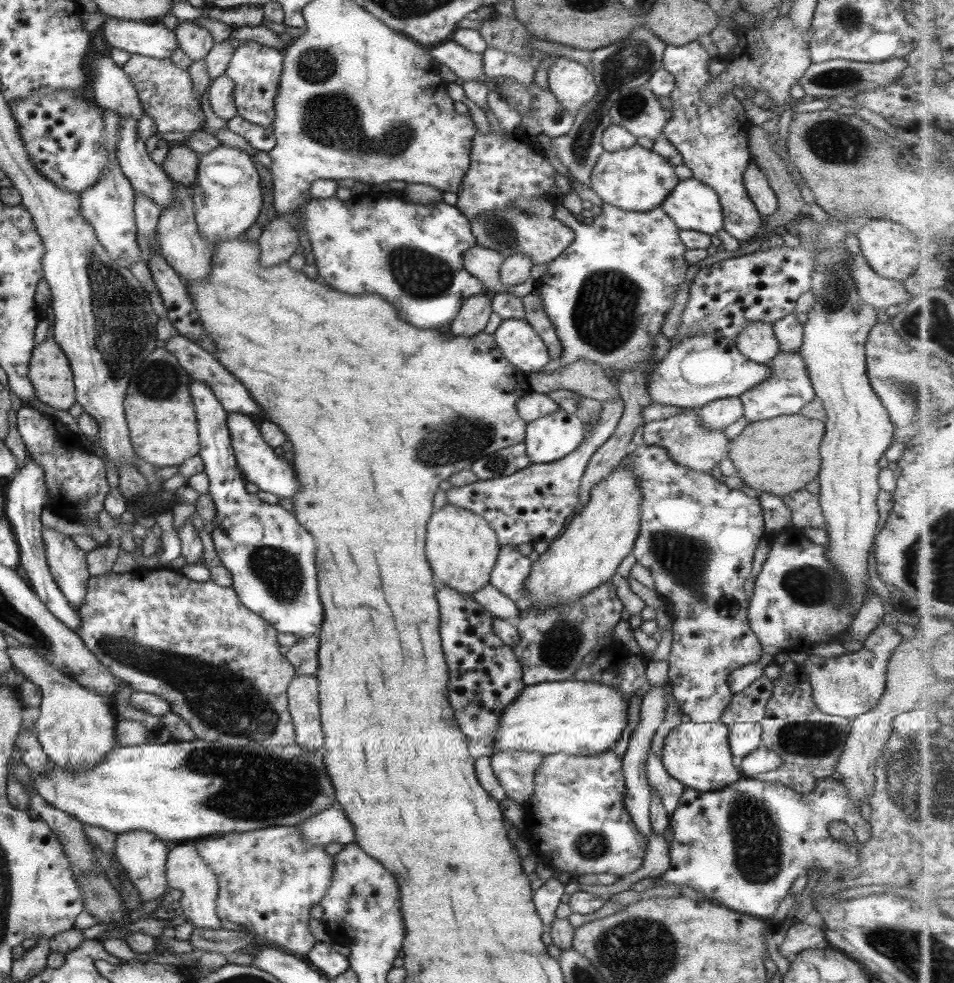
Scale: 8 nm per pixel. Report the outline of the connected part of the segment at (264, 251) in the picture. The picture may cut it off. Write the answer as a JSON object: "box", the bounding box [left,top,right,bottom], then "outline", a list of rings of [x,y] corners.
{"box":[256,215,299,268],"outline":[[[283,215],[269,221],[256,241],[260,248],[259,264],[265,268],[287,260],[299,245],[296,230]]]}

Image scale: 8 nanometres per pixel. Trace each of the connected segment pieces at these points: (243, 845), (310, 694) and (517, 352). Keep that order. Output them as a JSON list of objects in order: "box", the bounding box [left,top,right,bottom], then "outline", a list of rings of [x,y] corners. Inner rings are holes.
[{"box":[187,825,333,955],"outline":[[[295,825],[293,827],[261,828],[243,833],[226,833],[218,838],[202,838],[199,840],[191,840],[187,843],[189,846],[193,845],[193,848],[195,848],[197,854],[199,854],[199,858],[201,858],[207,866],[211,867],[215,873],[218,886],[215,900],[215,912],[219,919],[241,924],[252,936],[259,938],[261,941],[265,941],[267,944],[279,944],[279,946],[282,946],[285,950],[289,950],[291,953],[293,952],[293,954],[307,955],[307,952],[311,950],[311,947],[316,942],[314,936],[308,931],[308,922],[311,917],[309,915],[309,910],[323,899],[323,895],[327,893],[327,889],[329,889],[329,885],[331,885],[333,860],[331,860],[331,856],[325,853],[324,846],[319,845],[311,848],[309,844],[305,844],[305,840],[303,840],[303,837],[299,836],[299,830],[295,828]]]},{"box":[286,675,323,751],"outline":[[[297,675],[286,690],[287,710],[294,726],[294,742],[314,751],[323,744],[318,682],[314,675]]]},{"box":[493,319,550,375],"outline":[[[525,319],[500,320],[493,339],[502,358],[527,375],[537,373],[550,360],[545,345]]]}]

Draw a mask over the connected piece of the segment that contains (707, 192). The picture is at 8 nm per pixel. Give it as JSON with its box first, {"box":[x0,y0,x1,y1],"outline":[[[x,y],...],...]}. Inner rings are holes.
{"box":[659,177,722,236],"outline":[[[693,177],[679,179],[659,206],[678,229],[711,236],[722,228],[718,196],[714,190]]]}

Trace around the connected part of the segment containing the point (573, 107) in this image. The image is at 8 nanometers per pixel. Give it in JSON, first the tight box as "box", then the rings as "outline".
{"box":[546,57,595,115],"outline":[[[557,57],[546,73],[548,89],[572,115],[595,94],[592,72],[567,57]]]}

